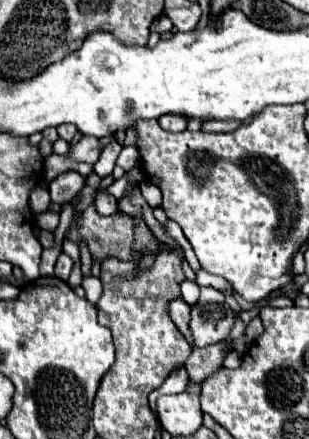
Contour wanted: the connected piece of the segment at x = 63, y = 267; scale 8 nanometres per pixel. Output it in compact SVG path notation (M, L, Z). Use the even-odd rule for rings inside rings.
M63 252L63 254L59 256L57 264L55 264L55 276L61 278L61 280L67 280L69 274L71 274L71 268L73 268L73 262L71 262L71 258Z

